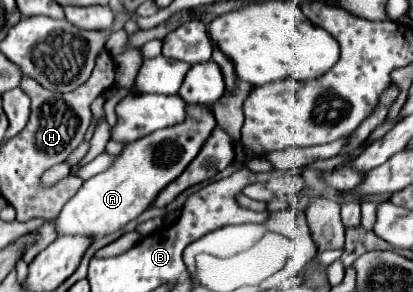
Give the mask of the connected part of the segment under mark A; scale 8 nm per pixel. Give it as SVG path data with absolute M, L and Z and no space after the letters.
M188 106L188 116L182 124L152 132L152 136L144 136L142 140L126 144L112 168L86 180L72 200L64 204L62 212L54 220L56 234L82 234L94 240L122 230L130 220L136 220L144 210L148 210L156 196L186 170L214 126L216 120L208 110L204 110L204 106Z

